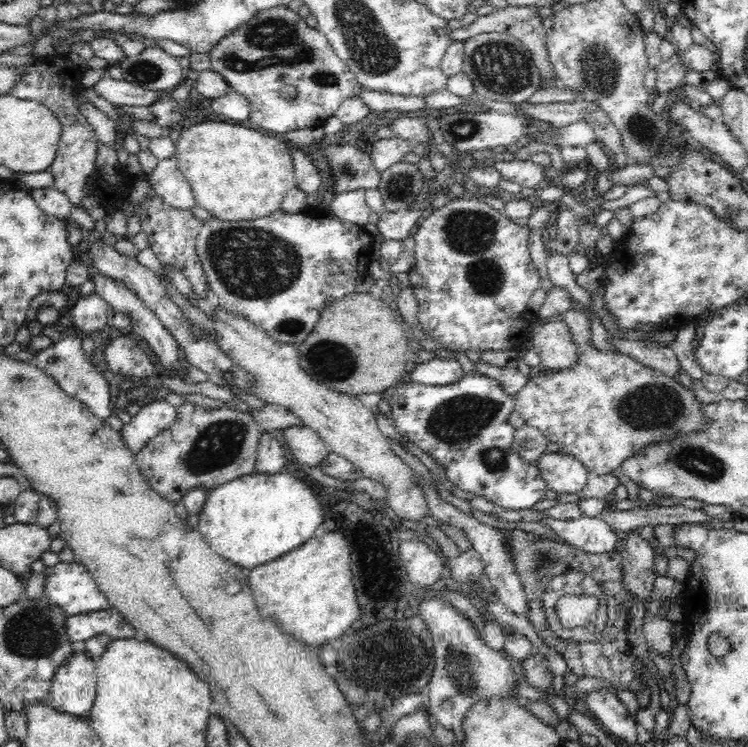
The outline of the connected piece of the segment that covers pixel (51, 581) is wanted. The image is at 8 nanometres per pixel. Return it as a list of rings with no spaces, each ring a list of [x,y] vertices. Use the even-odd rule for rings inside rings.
[[[59,562],[43,570],[44,599],[60,607],[67,616],[100,612],[110,608],[98,591],[94,577],[80,562]]]

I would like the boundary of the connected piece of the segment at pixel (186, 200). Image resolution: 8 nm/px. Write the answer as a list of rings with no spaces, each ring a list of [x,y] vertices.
[[[175,156],[160,160],[148,179],[156,196],[170,207],[191,211],[197,206],[190,184],[181,174],[179,161]]]

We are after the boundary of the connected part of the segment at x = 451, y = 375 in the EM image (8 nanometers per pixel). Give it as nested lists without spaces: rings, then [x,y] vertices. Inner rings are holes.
[[[436,358],[416,365],[411,380],[426,386],[446,386],[458,382],[464,370],[458,359]]]

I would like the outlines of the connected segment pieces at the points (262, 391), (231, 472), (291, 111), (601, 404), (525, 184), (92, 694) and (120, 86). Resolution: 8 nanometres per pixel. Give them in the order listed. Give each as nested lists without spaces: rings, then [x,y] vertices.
[[[217,305],[215,317],[216,343],[224,350],[234,365],[254,375],[254,384],[248,390],[261,401],[274,406],[284,406],[294,413],[302,424],[315,430],[327,444],[329,452],[335,452],[357,466],[362,477],[381,482],[387,490],[388,506],[412,526],[422,525],[422,518],[430,516],[424,491],[416,482],[414,471],[390,446],[387,436],[382,434],[378,416],[353,395],[338,392],[314,380],[301,366],[299,352],[292,344],[280,344],[268,336],[259,326],[230,314],[223,306]]]
[[[182,403],[177,409],[176,422],[170,428],[160,431],[160,434],[151,438],[135,456],[140,472],[146,477],[150,487],[156,490],[156,493],[164,497],[166,501],[176,504],[188,491],[204,489],[207,494],[214,487],[254,473],[258,442],[263,431],[260,430],[258,423],[254,417],[250,416],[250,413],[242,413],[225,407],[203,408],[191,403]]]
[[[277,6],[257,12],[254,18],[238,26],[228,36],[221,38],[210,51],[211,69],[219,72],[228,88],[250,101],[250,118],[244,122],[256,124],[256,131],[270,135],[286,134],[318,126],[322,129],[326,120],[350,97],[358,97],[363,86],[350,67],[335,52],[328,37],[317,28],[311,28],[304,18],[289,7]]]
[[[585,345],[580,348],[578,352],[578,362],[574,366],[570,366],[568,370],[544,370],[543,372],[534,372],[529,377],[528,382],[518,391],[514,397],[515,410],[520,413],[526,425],[540,429],[548,437],[549,442],[557,442],[559,445],[560,453],[570,454],[578,459],[588,470],[591,476],[602,476],[610,473],[617,472],[617,468],[627,458],[630,458],[644,448],[647,444],[654,441],[671,441],[676,435],[686,432],[705,430],[707,425],[707,418],[701,411],[704,404],[698,402],[694,396],[692,389],[686,389],[680,385],[677,378],[668,377],[652,367],[646,366],[643,363],[636,361],[636,359],[625,355],[623,353],[614,353],[612,351],[603,352],[597,350],[592,345]]]
[[[517,160],[512,162],[497,161],[494,165],[498,169],[503,180],[515,182],[522,188],[536,188],[545,180],[545,170],[542,166],[529,160]]]
[[[86,651],[74,652],[54,674],[45,703],[58,712],[87,718],[97,698],[96,670]]]
[[[108,75],[92,85],[92,90],[113,105],[150,106],[159,95],[158,91],[151,91]]]

